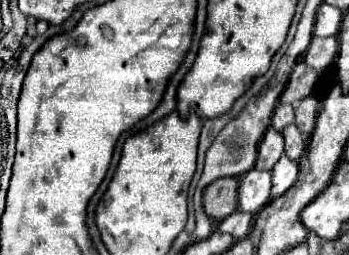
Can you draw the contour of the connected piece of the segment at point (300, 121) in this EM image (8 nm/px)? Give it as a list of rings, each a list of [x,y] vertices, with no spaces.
[[[306,96],[306,100],[298,102],[296,106],[296,126],[304,136],[310,136],[316,124],[316,116],[318,116],[318,106],[320,100],[316,96]]]

